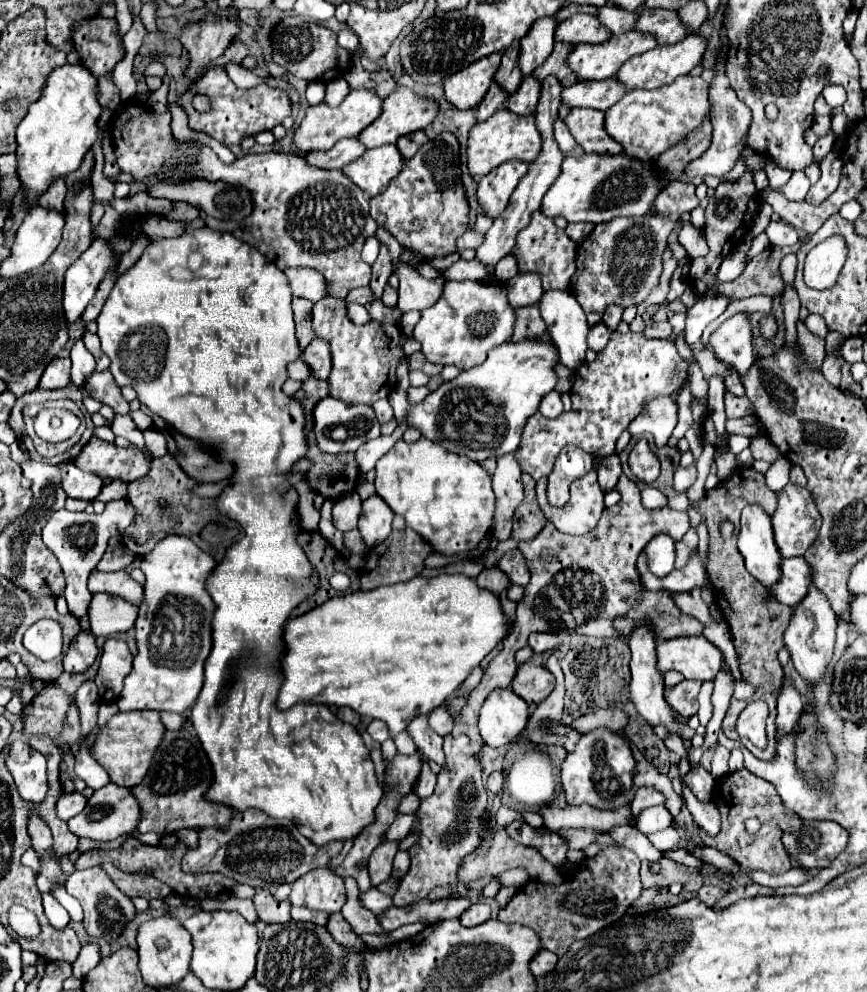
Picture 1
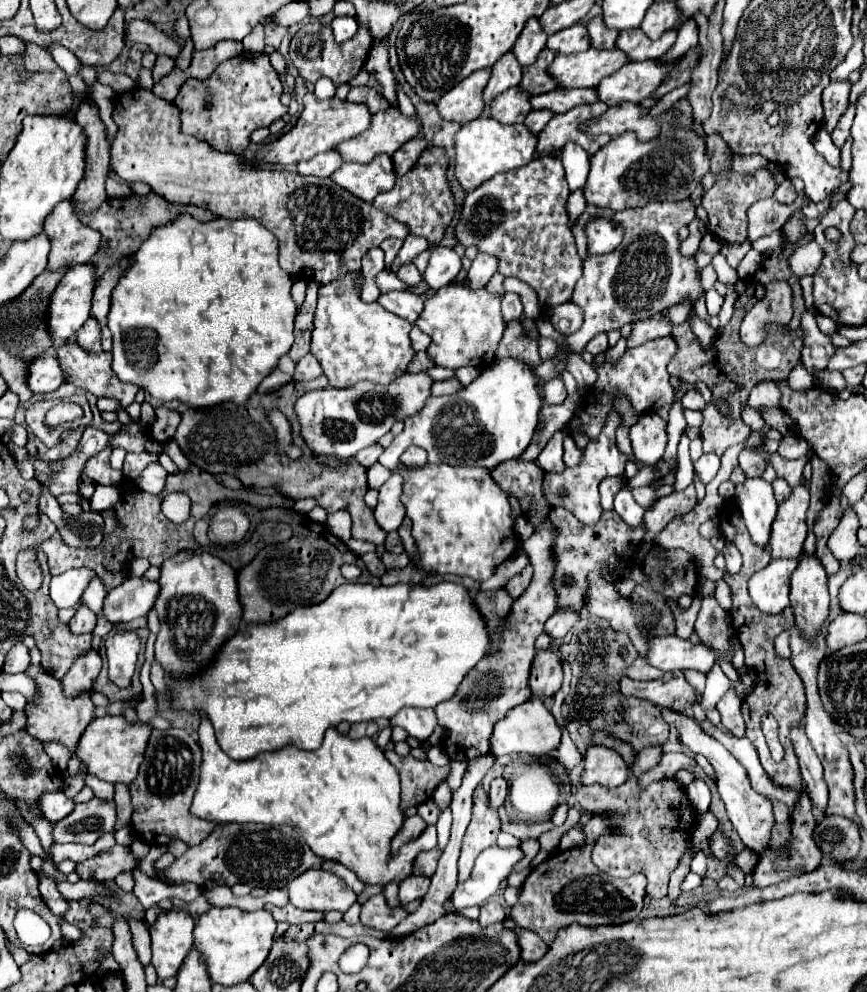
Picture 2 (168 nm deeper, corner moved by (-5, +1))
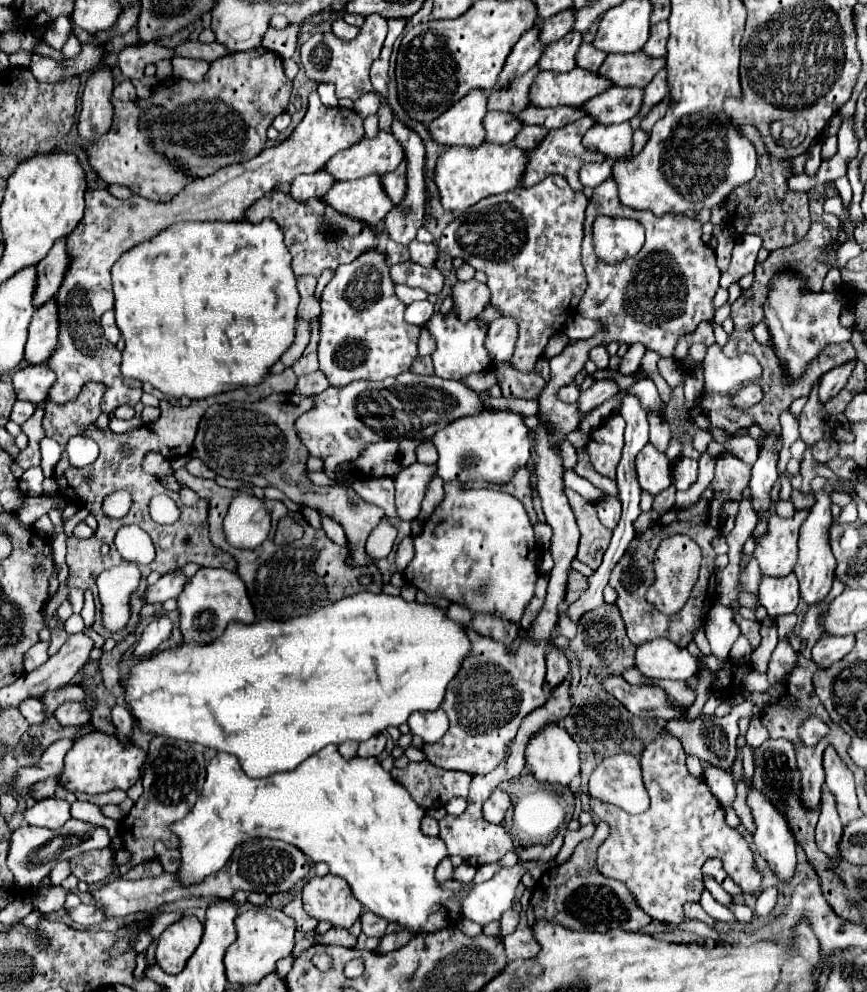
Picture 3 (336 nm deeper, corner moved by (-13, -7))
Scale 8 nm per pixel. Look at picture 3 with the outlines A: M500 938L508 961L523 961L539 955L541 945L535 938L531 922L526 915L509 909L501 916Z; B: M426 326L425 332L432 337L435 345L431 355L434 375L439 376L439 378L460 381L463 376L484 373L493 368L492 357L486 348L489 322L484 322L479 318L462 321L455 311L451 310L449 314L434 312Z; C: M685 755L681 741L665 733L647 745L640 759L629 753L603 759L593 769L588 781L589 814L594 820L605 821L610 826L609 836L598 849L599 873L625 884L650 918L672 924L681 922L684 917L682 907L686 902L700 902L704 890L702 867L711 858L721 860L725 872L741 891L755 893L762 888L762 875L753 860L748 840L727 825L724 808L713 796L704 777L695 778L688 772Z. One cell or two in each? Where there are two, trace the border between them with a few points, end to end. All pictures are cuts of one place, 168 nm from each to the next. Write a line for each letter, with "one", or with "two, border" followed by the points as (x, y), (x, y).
A: two, border (521, 914), (514, 930), (501, 938)
B: one
C: two, border (640, 759), (641, 778), (649, 799), (647, 809), (632, 814), (618, 804), (590, 797)

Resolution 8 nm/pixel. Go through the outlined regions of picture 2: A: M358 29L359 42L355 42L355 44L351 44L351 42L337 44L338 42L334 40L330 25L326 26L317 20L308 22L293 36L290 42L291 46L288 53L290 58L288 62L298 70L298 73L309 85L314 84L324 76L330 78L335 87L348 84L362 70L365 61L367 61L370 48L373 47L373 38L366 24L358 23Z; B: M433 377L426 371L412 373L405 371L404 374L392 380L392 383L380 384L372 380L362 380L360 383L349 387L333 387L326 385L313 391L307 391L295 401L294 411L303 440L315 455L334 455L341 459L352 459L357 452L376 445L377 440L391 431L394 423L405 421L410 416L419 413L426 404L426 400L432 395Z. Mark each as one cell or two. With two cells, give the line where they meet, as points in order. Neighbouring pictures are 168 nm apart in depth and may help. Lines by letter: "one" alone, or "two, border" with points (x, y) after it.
A: one
B: one

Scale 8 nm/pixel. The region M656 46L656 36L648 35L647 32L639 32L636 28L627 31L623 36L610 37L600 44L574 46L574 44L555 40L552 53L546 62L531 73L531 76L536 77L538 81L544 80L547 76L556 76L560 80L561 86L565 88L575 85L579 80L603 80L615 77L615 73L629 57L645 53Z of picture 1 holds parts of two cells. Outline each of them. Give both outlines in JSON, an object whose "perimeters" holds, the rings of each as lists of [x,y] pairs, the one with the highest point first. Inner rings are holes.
{"perimeters":[[[[636,28],[627,31],[623,36],[613,36],[600,44],[578,44],[568,55],[568,66],[572,68],[578,80],[603,80],[615,77],[622,64],[629,57],[645,53],[657,46],[656,36],[648,35],[647,32],[639,32]]],[[[555,40],[552,53],[546,62],[531,73],[531,76],[536,77],[538,81],[544,80],[547,76],[556,76],[565,88],[575,85],[579,81],[578,76],[568,66],[568,55],[574,48],[574,44]]]]}

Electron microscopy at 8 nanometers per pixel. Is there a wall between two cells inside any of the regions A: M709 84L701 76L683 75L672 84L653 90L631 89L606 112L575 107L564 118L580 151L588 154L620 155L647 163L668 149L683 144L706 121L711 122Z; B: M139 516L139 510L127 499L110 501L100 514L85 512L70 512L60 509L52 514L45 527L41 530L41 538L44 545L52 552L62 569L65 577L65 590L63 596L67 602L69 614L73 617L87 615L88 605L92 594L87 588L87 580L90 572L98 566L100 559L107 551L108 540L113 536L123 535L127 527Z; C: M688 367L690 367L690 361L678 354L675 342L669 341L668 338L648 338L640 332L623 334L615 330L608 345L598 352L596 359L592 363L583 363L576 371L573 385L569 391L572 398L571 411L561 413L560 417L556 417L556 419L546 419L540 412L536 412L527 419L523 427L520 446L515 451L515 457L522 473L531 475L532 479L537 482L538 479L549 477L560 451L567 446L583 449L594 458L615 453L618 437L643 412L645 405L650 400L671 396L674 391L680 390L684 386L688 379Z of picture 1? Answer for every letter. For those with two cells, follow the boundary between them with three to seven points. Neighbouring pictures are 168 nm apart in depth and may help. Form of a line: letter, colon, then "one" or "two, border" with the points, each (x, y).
A: two, border (605, 112), (603, 127), (621, 146), (623, 153)
B: one
C: one

